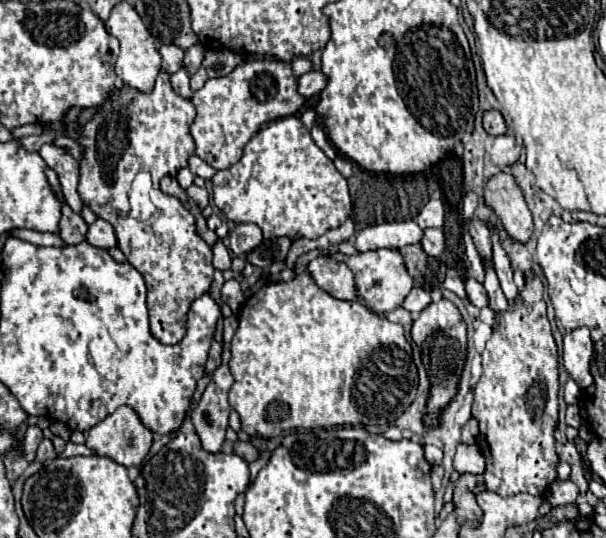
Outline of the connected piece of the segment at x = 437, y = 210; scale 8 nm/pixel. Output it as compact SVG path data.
M432 198L424 208L422 212L418 214L416 222L418 226L424 230L424 228L443 228L445 220L445 208L442 199Z

